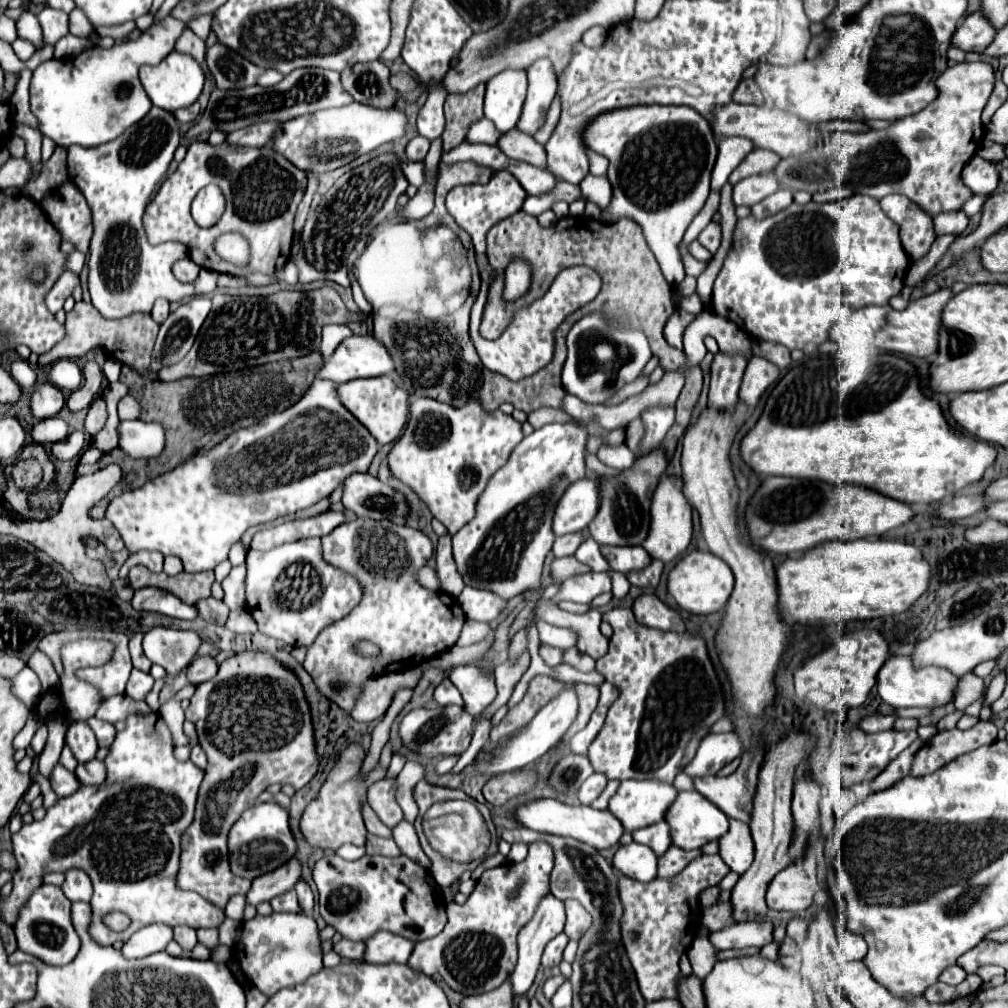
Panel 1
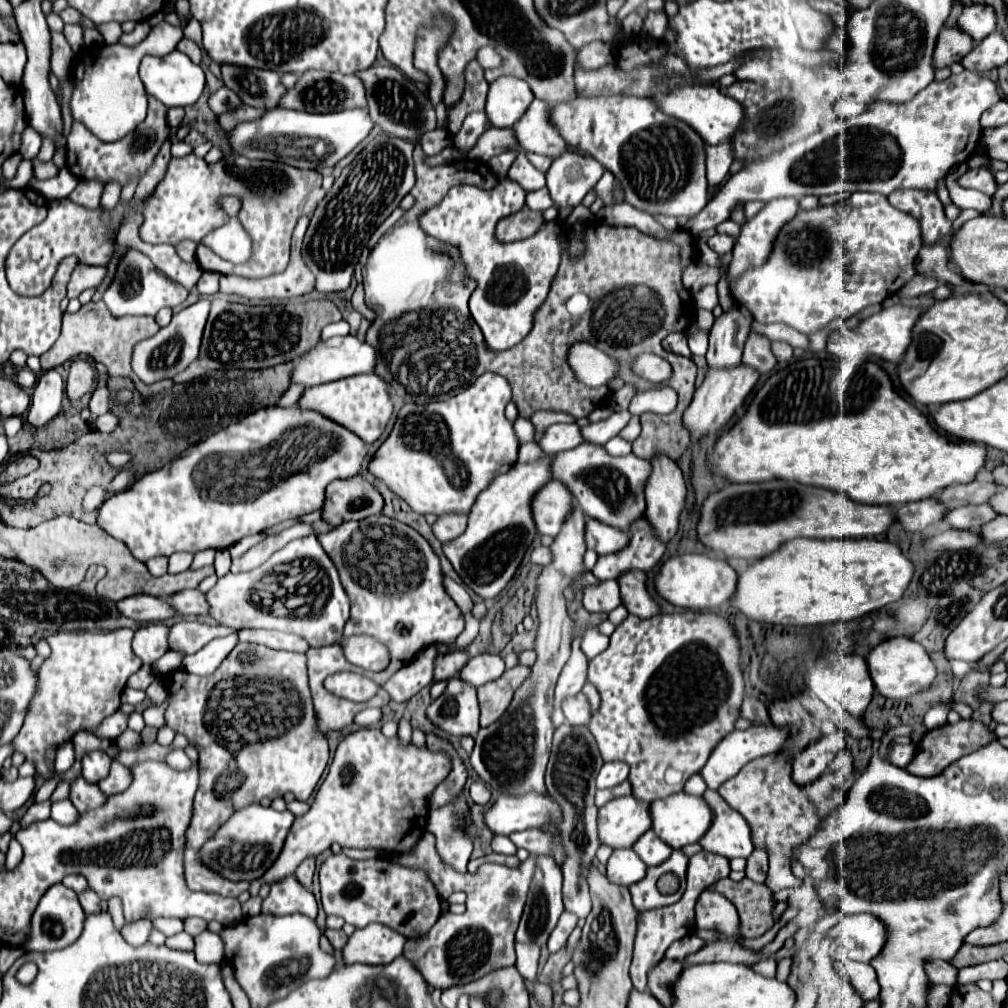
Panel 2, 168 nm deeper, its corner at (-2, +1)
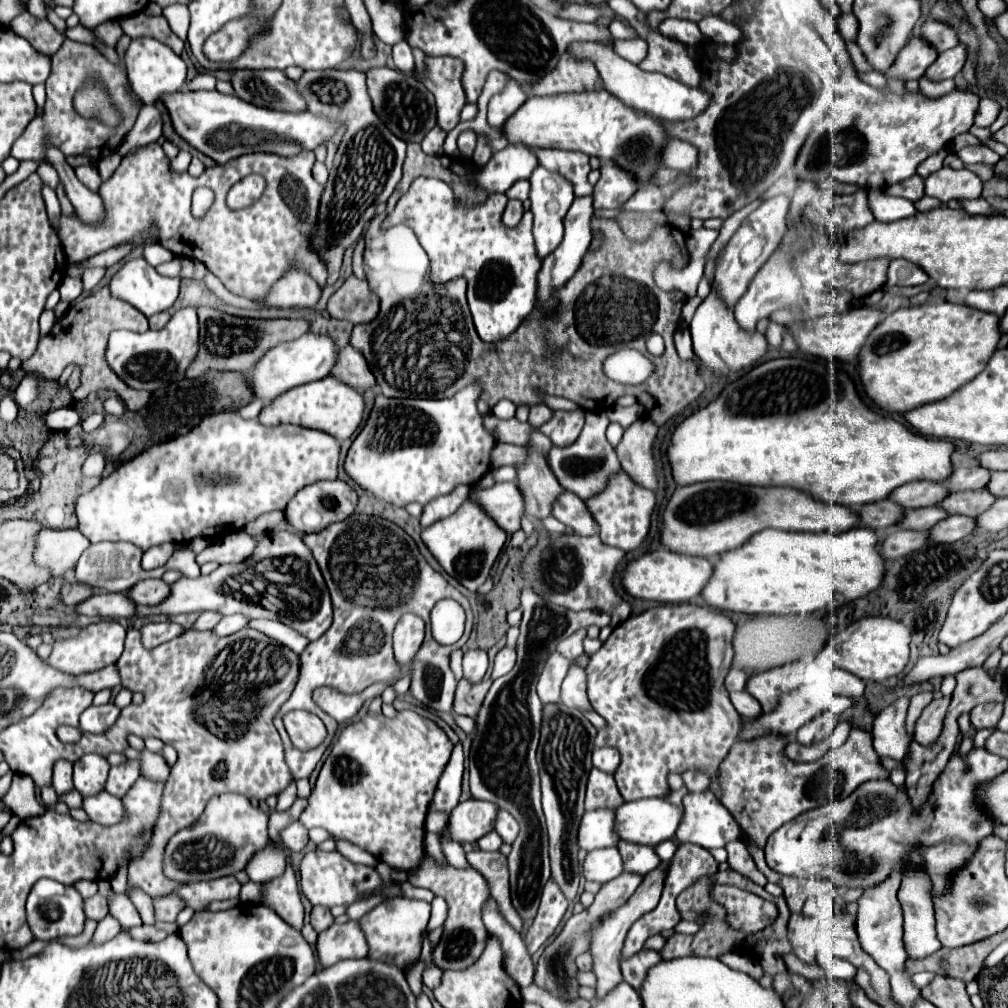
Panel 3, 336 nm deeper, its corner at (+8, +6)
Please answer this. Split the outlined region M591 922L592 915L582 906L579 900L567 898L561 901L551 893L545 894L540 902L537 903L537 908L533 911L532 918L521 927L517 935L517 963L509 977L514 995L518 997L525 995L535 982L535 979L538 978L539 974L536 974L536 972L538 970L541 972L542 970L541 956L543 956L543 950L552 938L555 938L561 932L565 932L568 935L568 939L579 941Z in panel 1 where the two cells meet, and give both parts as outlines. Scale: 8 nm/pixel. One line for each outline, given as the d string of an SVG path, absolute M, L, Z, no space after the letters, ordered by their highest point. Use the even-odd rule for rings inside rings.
M551 893L545 894L540 902L537 903L537 908L533 911L532 918L521 927L517 935L517 963L509 977L515 996L521 997L525 995L535 982L535 979L538 978L539 974L536 974L536 972L538 970L541 972L542 970L541 956L543 956L543 950L552 938L564 931L564 925L565 906L563 901L558 900Z
M567 898L563 901L565 906L564 931L568 939L579 939L584 935L585 929L589 928L592 922L592 915L582 906L579 900Z

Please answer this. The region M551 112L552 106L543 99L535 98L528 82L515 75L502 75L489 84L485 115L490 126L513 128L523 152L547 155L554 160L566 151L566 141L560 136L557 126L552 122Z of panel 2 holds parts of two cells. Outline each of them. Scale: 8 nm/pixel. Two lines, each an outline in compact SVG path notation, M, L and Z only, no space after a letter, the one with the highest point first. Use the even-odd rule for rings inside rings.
M502 75L489 84L485 115L490 126L513 128L535 99L528 82L515 75Z
M535 98L515 122L514 134L523 152L547 155L554 160L566 151L566 141L552 122L551 112L552 106L547 101Z

